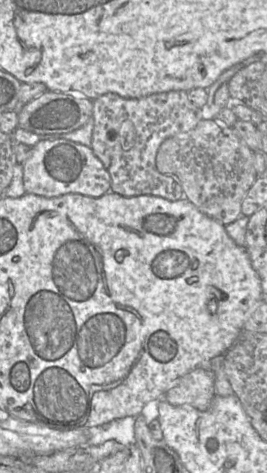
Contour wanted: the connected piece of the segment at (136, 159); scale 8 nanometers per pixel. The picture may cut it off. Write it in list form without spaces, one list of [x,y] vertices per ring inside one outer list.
[[[175,90],[154,93],[140,98],[123,98],[115,93],[107,93],[93,100],[94,129],[91,149],[109,172],[111,192],[121,196],[153,195],[169,201],[184,197],[184,191],[176,177],[160,173],[156,168],[156,154],[167,138],[186,133],[206,117],[204,108],[193,104],[186,91]]]

